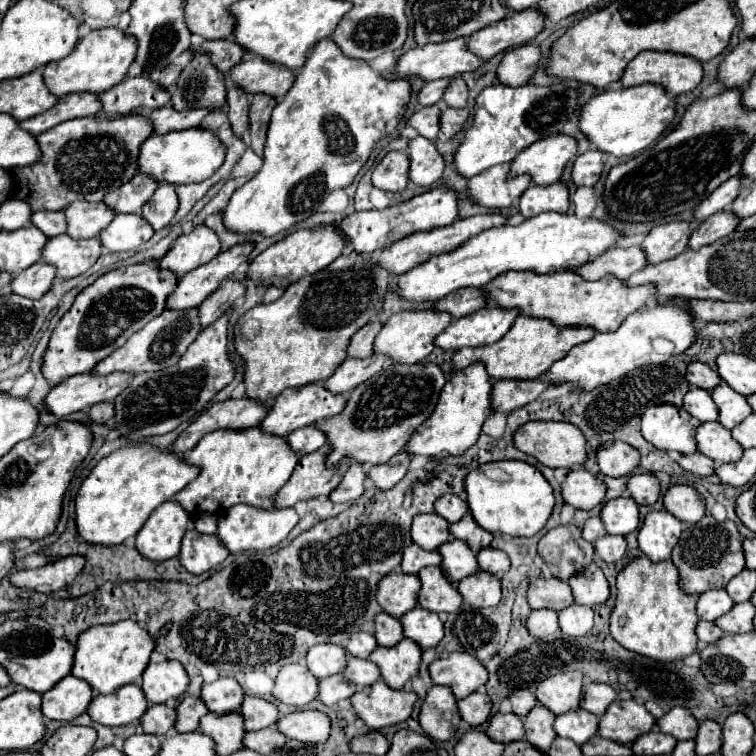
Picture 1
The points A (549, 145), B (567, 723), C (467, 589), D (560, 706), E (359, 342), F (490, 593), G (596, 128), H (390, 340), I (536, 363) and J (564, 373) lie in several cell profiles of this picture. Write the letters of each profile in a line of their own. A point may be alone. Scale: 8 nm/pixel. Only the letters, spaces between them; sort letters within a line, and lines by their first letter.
A
B
C F
D
E
G
H
I
J

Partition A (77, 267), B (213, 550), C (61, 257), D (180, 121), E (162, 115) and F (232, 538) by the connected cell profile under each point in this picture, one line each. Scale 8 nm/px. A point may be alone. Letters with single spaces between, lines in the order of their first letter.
A C
B
D E
F

